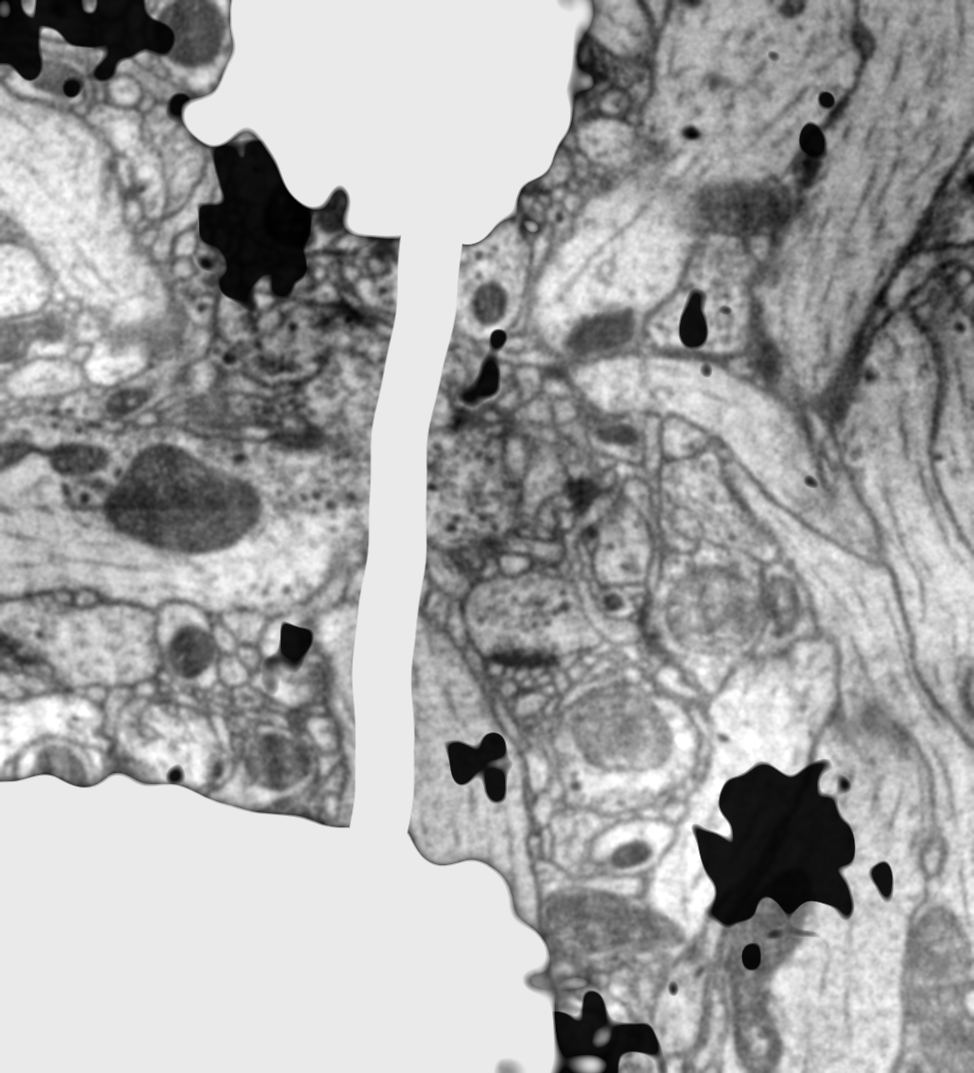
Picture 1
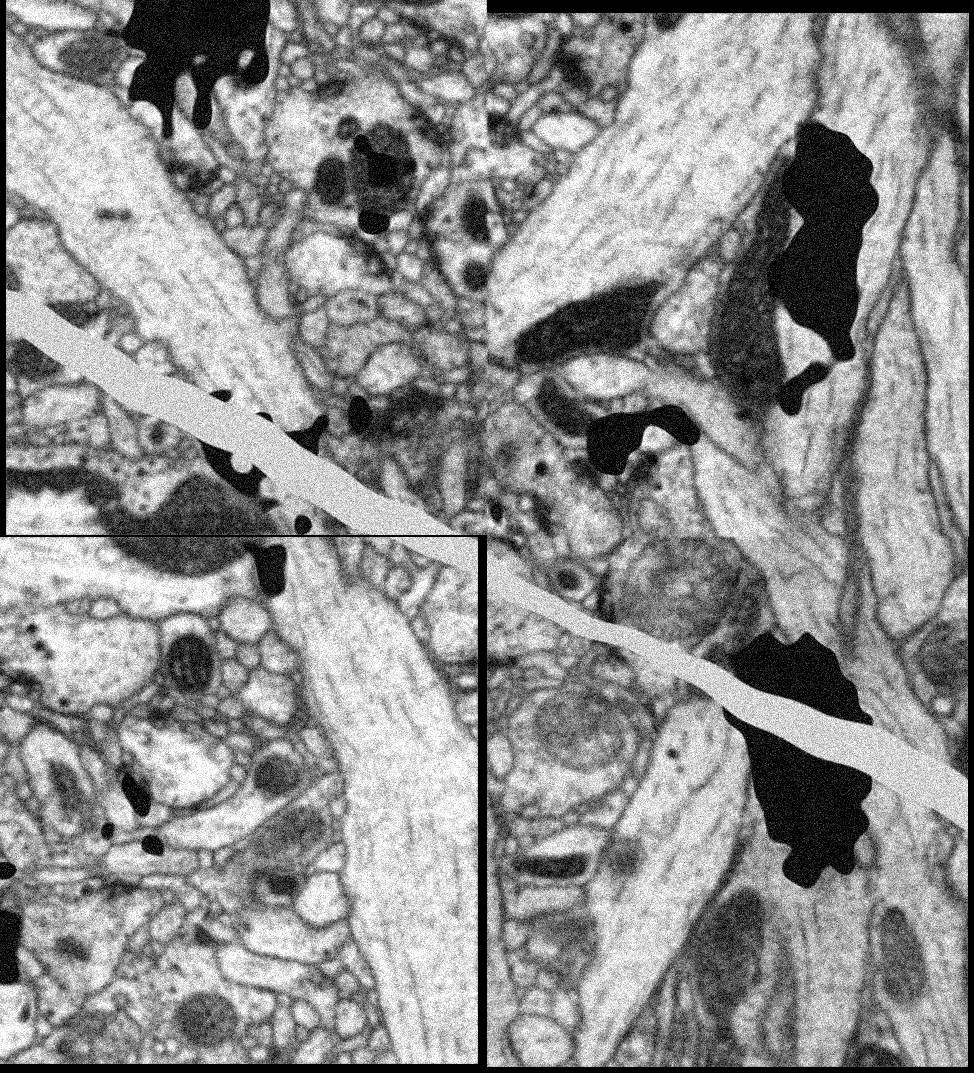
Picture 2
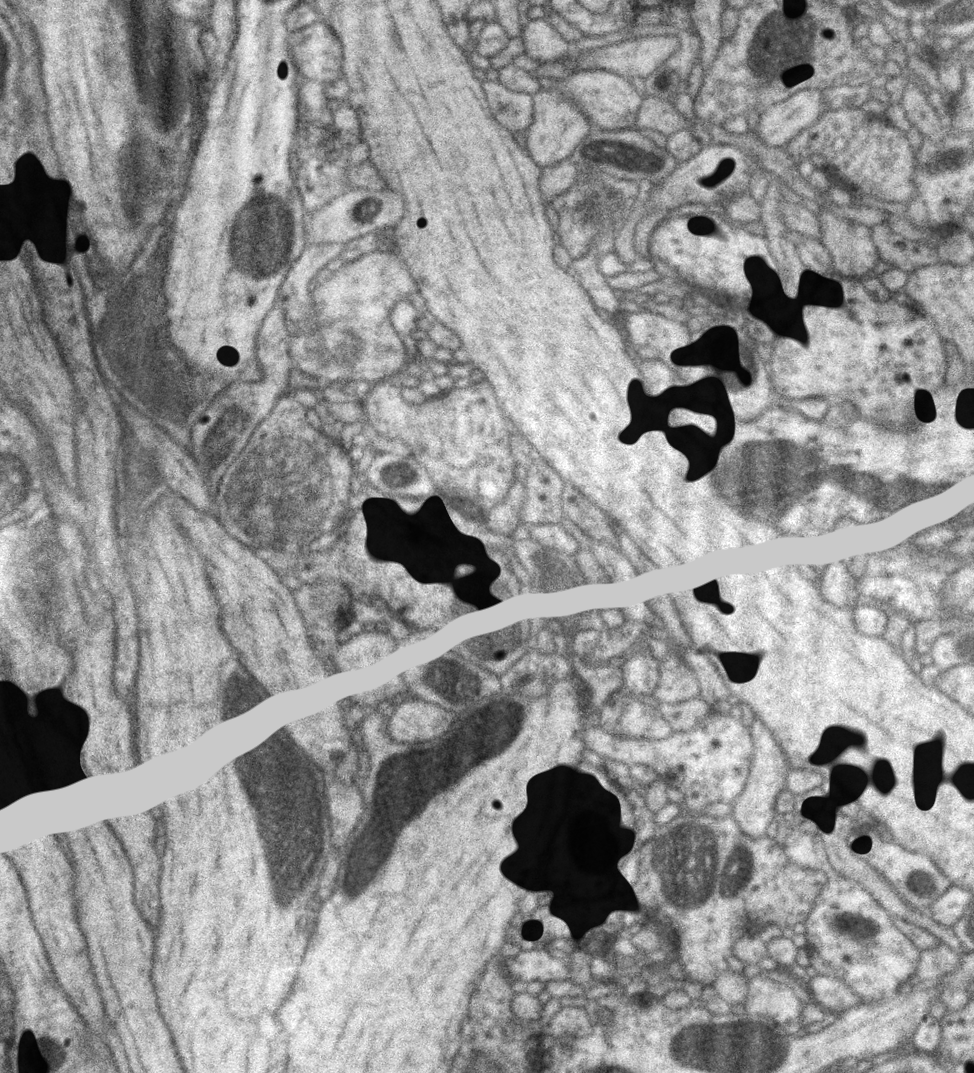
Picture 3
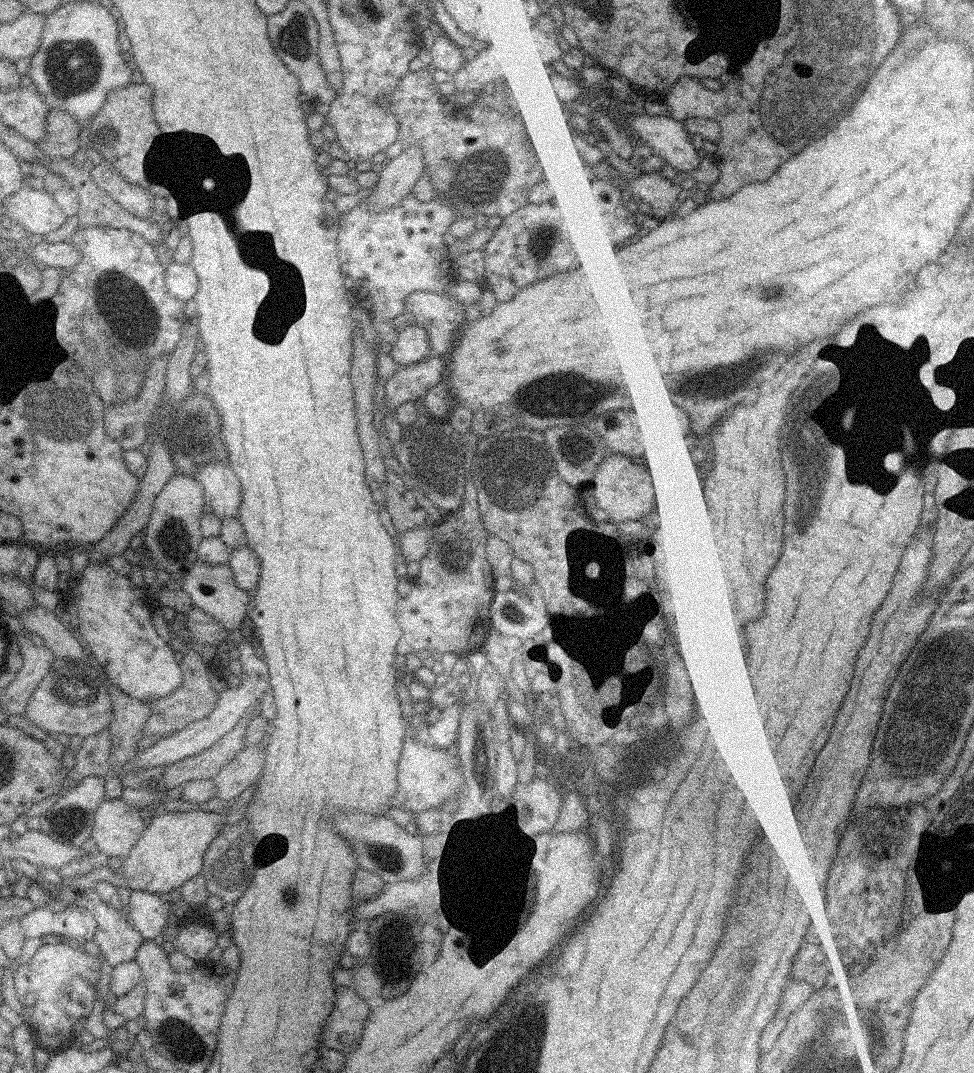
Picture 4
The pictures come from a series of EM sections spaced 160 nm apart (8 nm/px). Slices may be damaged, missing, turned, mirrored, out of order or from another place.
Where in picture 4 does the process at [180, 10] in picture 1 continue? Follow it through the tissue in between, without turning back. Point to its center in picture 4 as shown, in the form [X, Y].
[375, 37]

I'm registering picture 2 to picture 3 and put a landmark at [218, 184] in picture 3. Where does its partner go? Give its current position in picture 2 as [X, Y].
[656, 931]

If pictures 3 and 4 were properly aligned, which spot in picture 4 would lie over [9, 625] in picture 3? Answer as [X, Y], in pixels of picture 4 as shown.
[959, 694]

